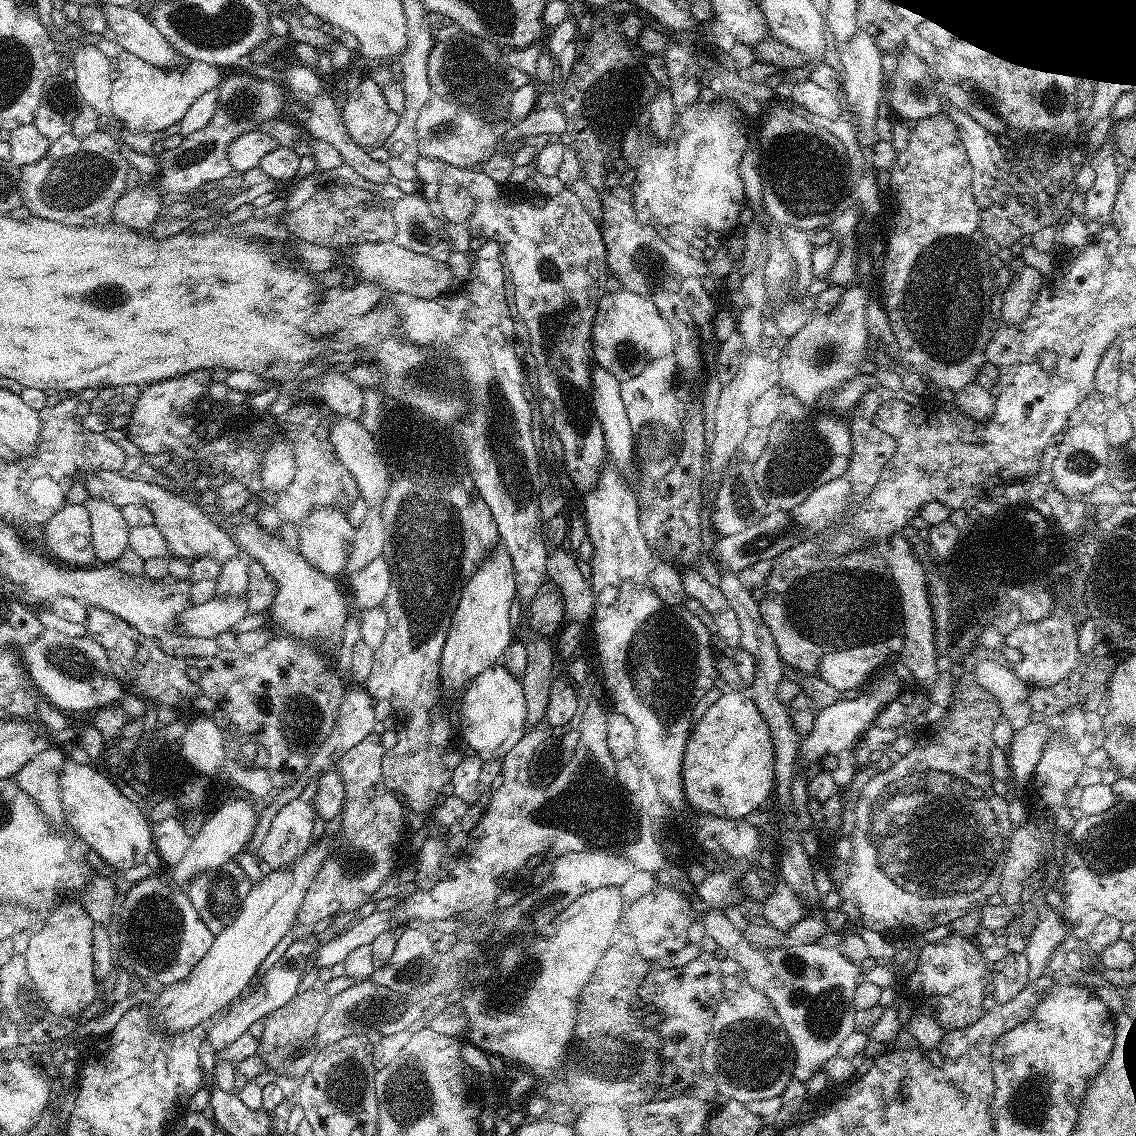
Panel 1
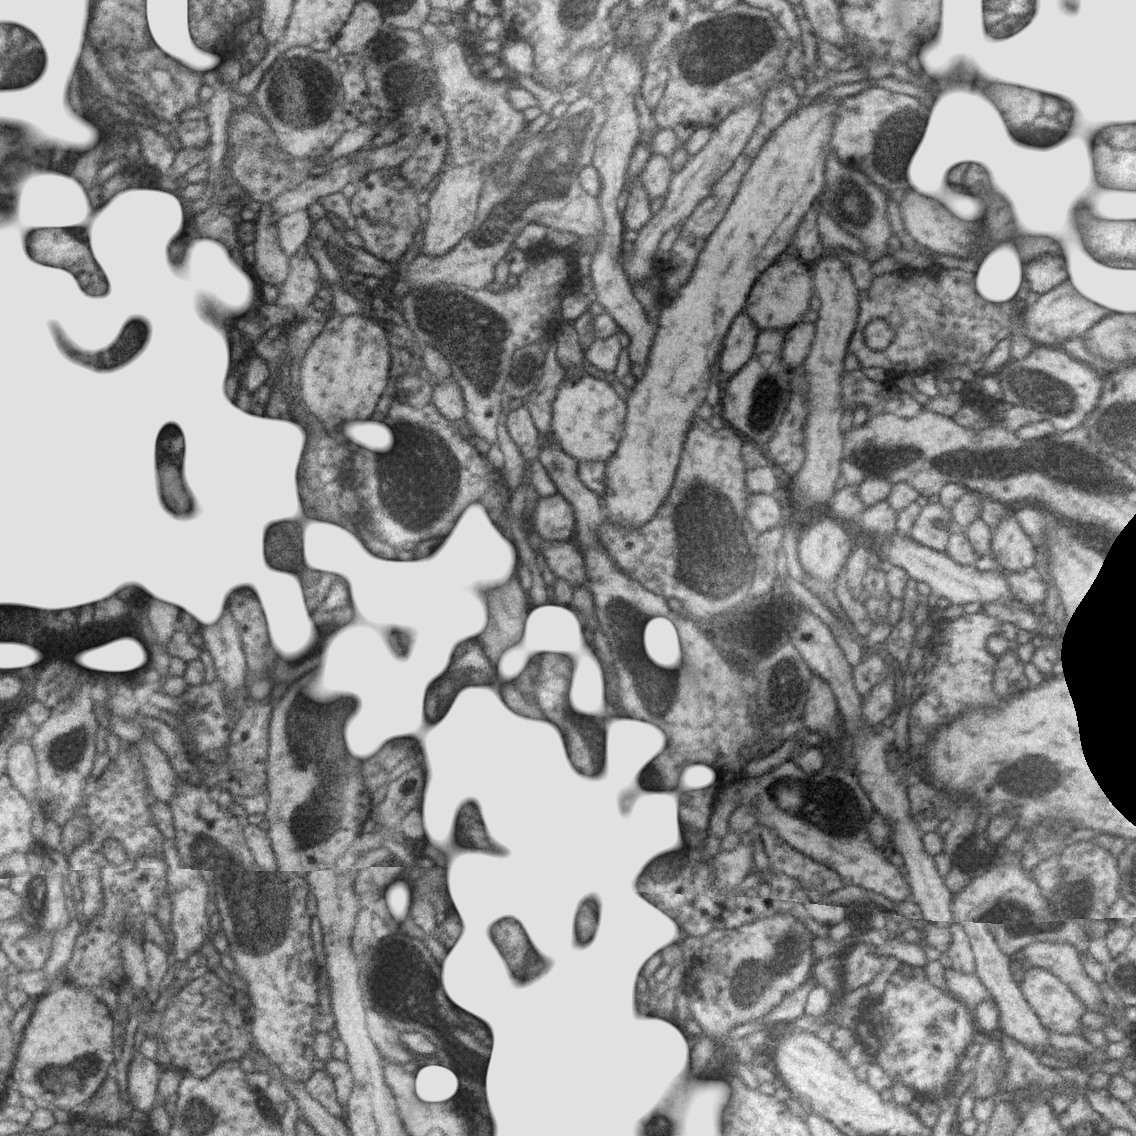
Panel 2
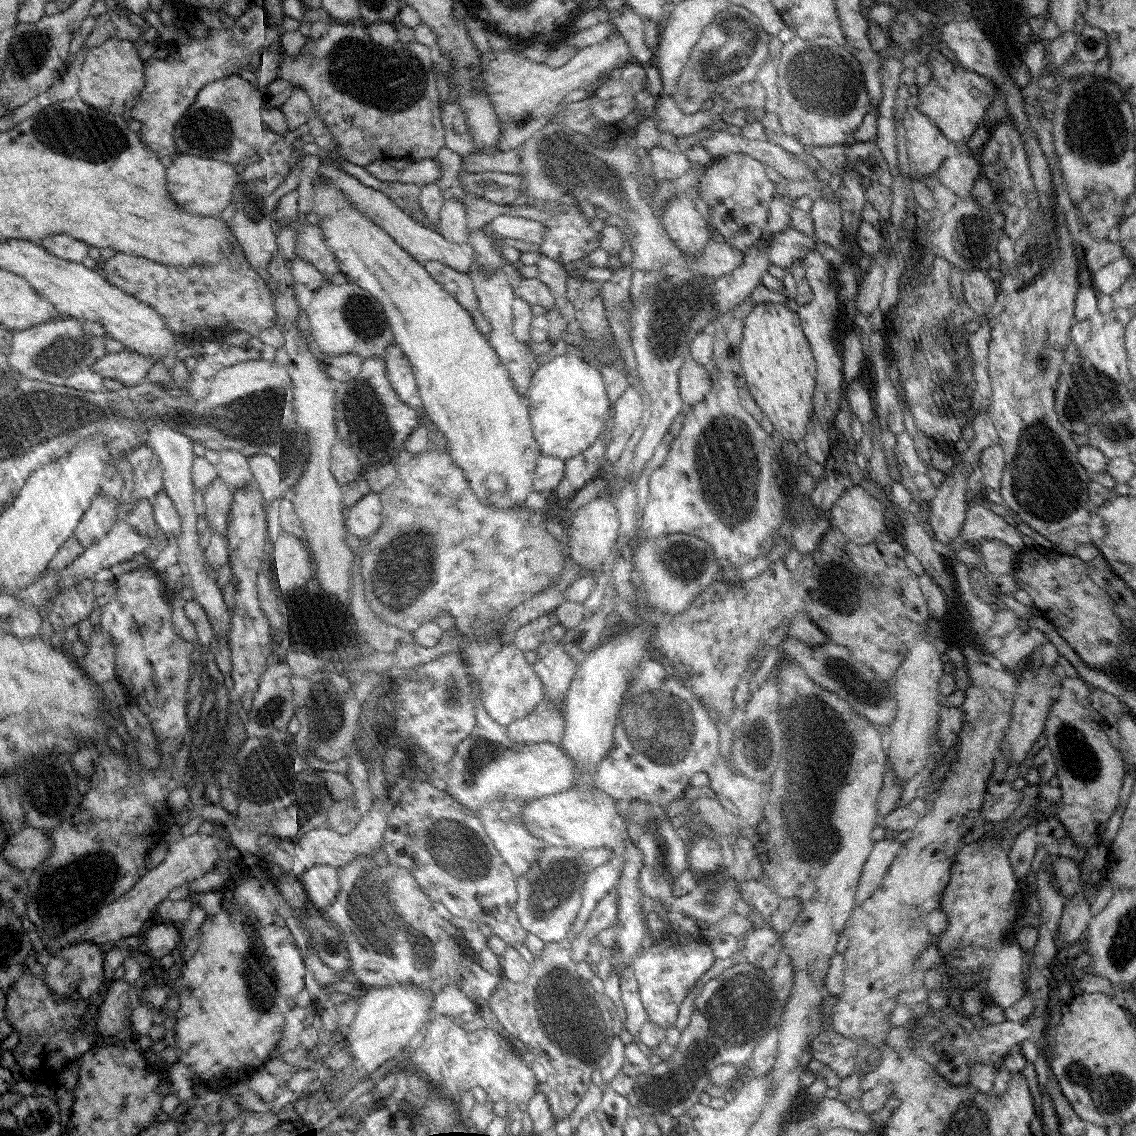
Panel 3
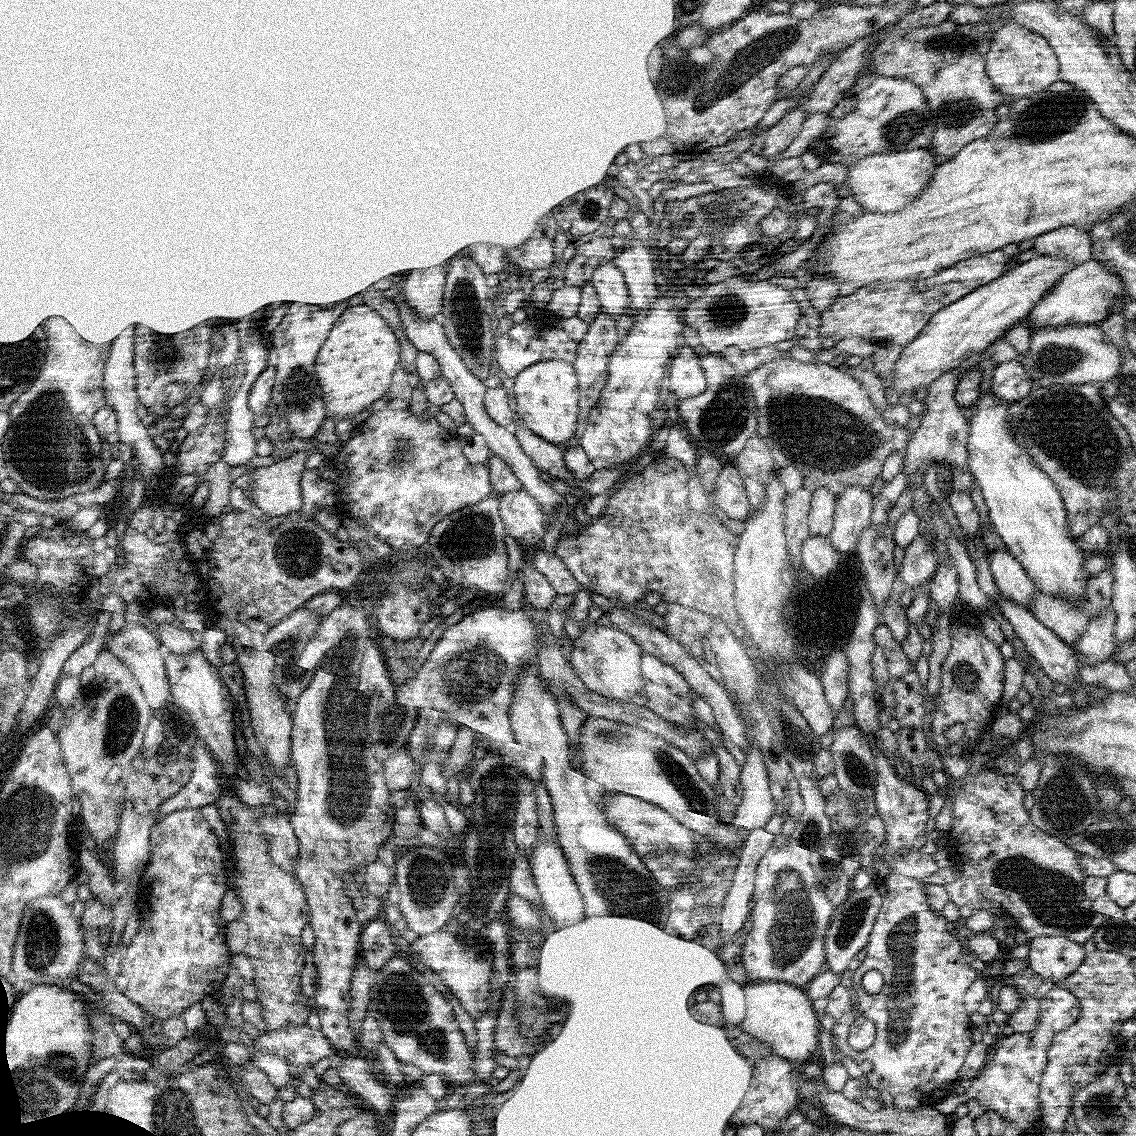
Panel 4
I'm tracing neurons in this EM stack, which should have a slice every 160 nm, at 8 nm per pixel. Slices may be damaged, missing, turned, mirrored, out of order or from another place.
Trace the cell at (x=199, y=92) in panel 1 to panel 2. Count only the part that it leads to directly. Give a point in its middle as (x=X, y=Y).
(x=1060, y=1011)

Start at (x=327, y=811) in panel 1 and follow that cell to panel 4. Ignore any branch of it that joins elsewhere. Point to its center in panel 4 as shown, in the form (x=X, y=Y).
(x=687, y=380)

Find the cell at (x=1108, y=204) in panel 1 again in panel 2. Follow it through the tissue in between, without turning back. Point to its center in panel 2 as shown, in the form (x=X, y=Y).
(x=144, y=1077)

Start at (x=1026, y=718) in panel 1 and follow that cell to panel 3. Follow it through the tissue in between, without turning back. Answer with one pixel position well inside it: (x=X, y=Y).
(x=995, y=554)

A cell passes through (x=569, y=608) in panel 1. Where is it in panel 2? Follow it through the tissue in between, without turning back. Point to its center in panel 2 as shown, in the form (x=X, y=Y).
(x=565, y=562)

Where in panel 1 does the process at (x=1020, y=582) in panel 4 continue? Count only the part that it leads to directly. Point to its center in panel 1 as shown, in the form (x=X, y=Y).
(x=109, y=532)

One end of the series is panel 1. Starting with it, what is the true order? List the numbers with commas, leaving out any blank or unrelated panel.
1, 2, 3, 4

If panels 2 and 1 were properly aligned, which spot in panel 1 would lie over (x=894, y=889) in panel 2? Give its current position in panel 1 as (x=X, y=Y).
(x=271, y=201)

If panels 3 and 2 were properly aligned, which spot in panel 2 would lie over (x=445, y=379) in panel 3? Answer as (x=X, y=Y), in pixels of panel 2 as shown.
(x=687, y=373)

